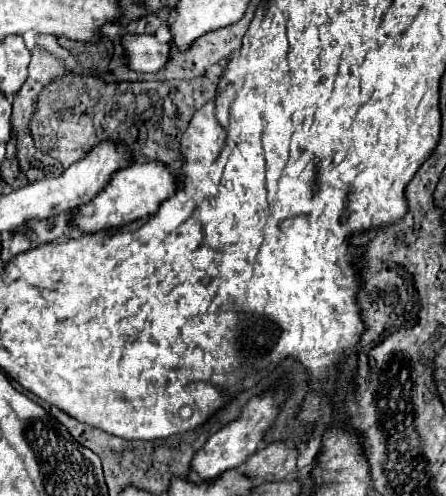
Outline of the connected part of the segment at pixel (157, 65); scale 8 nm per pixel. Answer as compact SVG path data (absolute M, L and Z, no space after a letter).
M124 36L128 66L136 72L158 72L170 60L170 46L158 42L154 36Z

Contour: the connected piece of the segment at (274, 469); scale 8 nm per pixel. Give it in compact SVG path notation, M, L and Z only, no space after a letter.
M272 442L252 454L244 462L242 472L246 476L280 476L280 480L284 480L296 470L296 458L298 450L294 446L288 446L284 442Z

